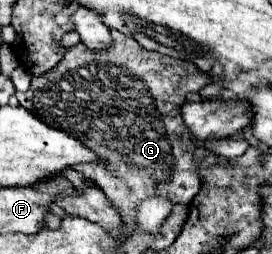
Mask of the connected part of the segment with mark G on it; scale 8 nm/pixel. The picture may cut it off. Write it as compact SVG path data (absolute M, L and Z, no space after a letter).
M114 30L112 38L114 38L114 46L108 50L96 52L96 50L86 48L82 42L76 44L74 48L66 50L64 58L60 60L60 64L54 70L50 70L44 76L32 78L30 90L16 92L16 98L36 118L50 124L52 128L72 134L76 140L80 140L84 146L88 146L90 150L94 150L100 158L104 158L108 162L108 164L100 162L94 166L84 164L84 166L76 166L76 170L86 174L88 178L92 178L100 186L100 190L104 190L108 200L120 210L122 220L128 222L130 226L134 226L136 216L138 216L138 206L140 206L140 202L144 202L144 198L166 196L172 204L190 204L192 198L200 192L198 172L192 162L196 148L208 148L210 152L214 152L218 156L236 158L250 144L244 140L236 140L236 138L224 138L224 140L220 138L214 142L196 140L190 134L190 130L186 128L180 108L184 104L186 94L200 92L210 82L210 78L206 74L202 74L200 70L196 70L196 66L192 66L192 62L174 60L160 52L144 50L142 46L138 46L138 42L132 36L126 36L126 34L120 34Z

